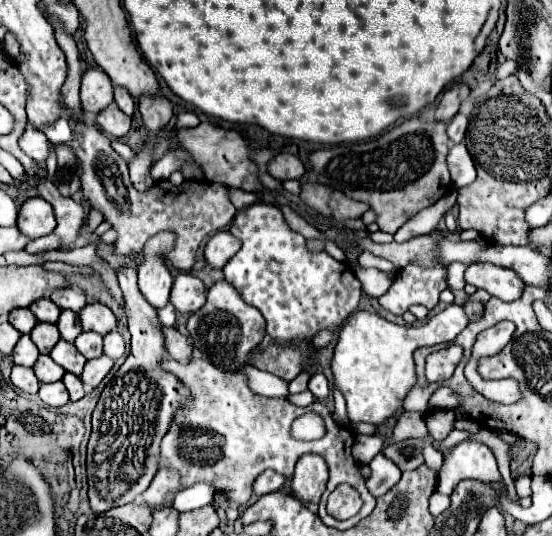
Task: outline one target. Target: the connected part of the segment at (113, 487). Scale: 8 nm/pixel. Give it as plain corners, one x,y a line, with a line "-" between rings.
135,268
117,270
119,286
125,298
125,310
131,332
131,352
115,376
107,382
93,410
93,430
87,444
87,484
89,506
93,512
105,512
135,500
153,480
159,444
169,430
171,418
181,404
187,388
169,372
159,368
165,352
161,322
155,308
141,296

